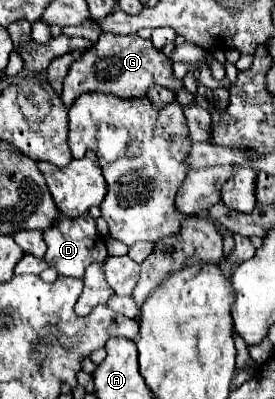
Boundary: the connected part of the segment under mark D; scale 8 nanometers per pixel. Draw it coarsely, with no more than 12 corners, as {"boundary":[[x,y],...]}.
{"boundary":[[90,217],[44,231],[46,263],[64,277],[84,277],[106,259]]}

